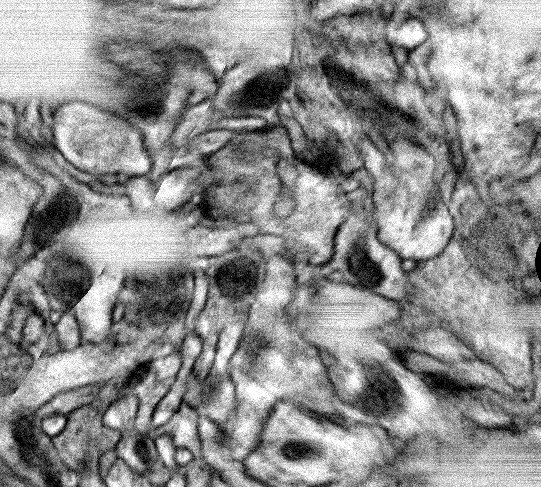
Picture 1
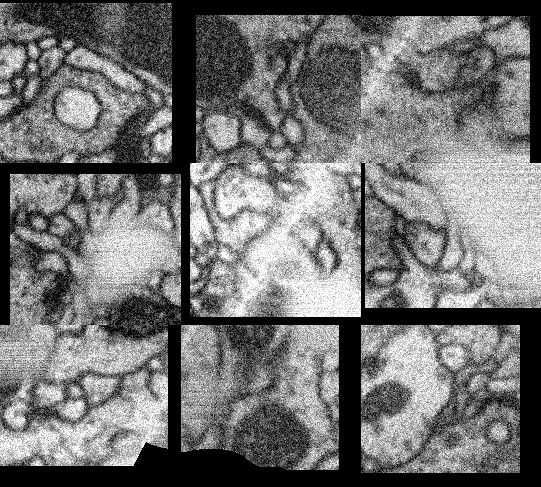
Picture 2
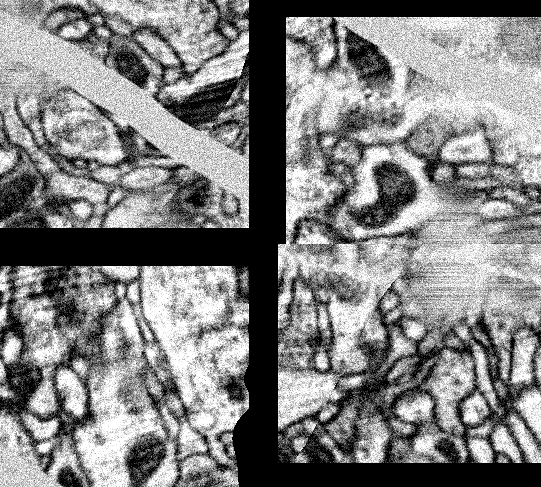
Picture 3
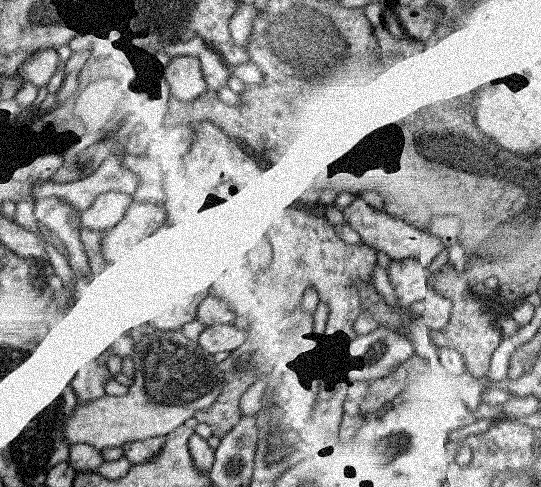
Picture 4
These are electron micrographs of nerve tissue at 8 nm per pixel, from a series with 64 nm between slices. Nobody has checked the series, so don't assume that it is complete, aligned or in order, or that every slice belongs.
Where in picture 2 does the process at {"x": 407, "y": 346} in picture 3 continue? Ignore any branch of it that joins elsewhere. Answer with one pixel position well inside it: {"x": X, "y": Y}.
{"x": 47, "y": 394}

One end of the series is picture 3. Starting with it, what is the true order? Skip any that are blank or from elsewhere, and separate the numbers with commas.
3, 1, 4, 2

